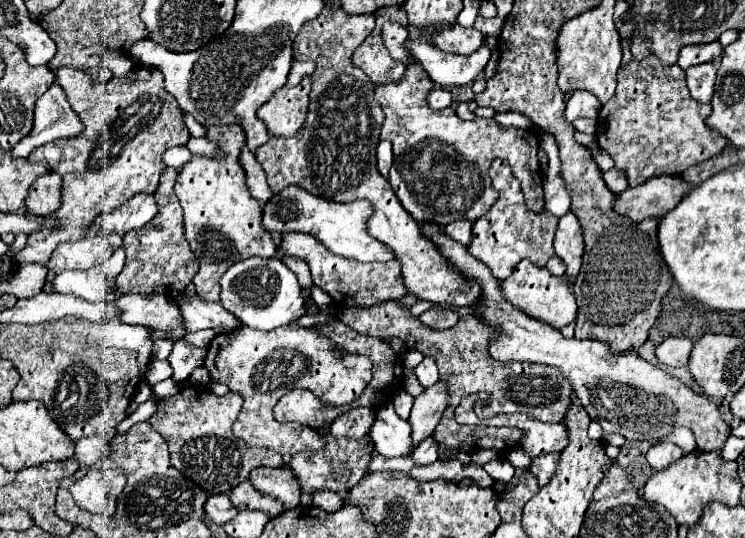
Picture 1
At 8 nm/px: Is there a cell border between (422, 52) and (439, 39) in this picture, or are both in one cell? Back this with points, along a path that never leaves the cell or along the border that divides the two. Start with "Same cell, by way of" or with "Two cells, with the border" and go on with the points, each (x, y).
Two cells, with the border (433, 44), (439, 50), (445, 51), (446, 53), (468, 56), (472, 55), (474, 52), (480, 49), (485, 38)

